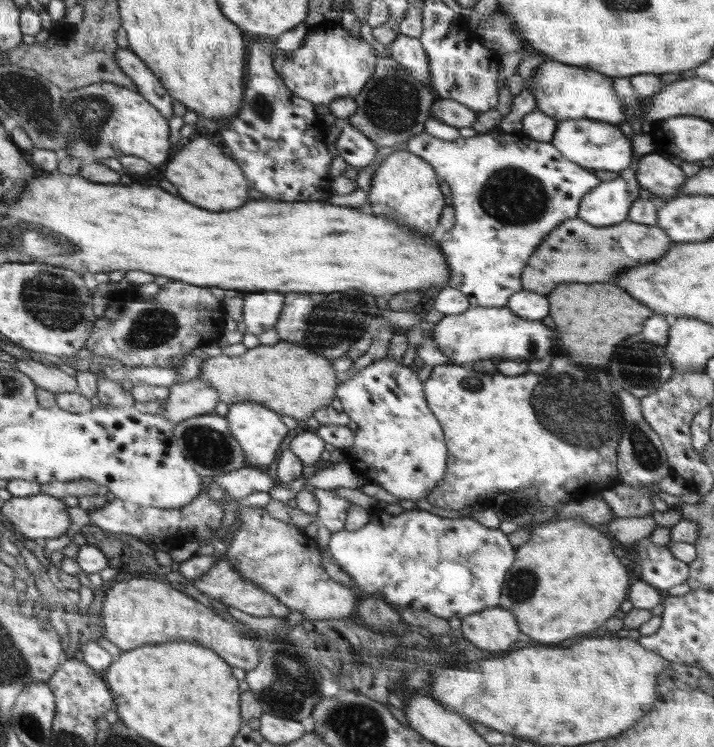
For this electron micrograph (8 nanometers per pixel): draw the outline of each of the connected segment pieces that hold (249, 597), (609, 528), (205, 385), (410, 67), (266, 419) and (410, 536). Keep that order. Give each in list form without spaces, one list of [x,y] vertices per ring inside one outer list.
[[[230,559],[218,560],[208,572],[205,572],[200,578],[193,579],[192,582],[200,592],[208,595],[223,609],[226,606],[233,606],[255,617],[285,617],[291,611],[288,610],[288,605],[284,605],[272,593],[266,593],[260,585],[252,583],[250,579],[240,578],[240,571],[234,569]]]
[[[648,515],[615,518],[612,522],[604,524],[604,526],[605,532],[609,532],[609,534],[615,536],[616,541],[628,546],[650,536],[658,525],[652,515]]]
[[[194,378],[169,387],[169,396],[164,404],[164,417],[177,424],[188,418],[215,412],[220,396],[218,389],[208,381]]]
[[[399,34],[390,44],[391,58],[400,64],[408,74],[418,80],[422,86],[426,86],[432,94],[434,101],[439,100],[439,95],[430,85],[430,66],[427,53],[419,38],[410,38]]]
[[[236,402],[229,406],[226,418],[230,433],[239,441],[240,447],[246,453],[245,467],[261,468],[266,471],[268,464],[276,458],[280,442],[288,434],[288,428],[284,426],[282,418],[278,416],[276,411],[272,411],[271,408],[258,402]]]
[[[378,507],[370,513],[365,528],[325,535],[324,545],[330,548],[334,562],[351,576],[354,584],[360,586],[364,598],[375,592],[381,593],[392,608],[396,605],[398,609],[412,607],[447,621],[452,616],[463,620],[469,614],[499,605],[504,576],[514,564],[516,549],[500,529],[486,528],[471,516],[450,519],[420,509],[394,515]]]

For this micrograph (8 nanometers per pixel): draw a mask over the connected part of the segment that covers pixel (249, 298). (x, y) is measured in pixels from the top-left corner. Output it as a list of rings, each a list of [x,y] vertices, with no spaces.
[[[278,291],[246,292],[243,304],[242,328],[258,336],[279,322],[284,309],[285,293]]]

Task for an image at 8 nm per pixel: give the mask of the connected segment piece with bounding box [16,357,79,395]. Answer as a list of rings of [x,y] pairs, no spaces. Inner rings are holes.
[[[19,357],[16,367],[24,374],[28,374],[38,384],[38,387],[47,388],[58,395],[68,392],[77,393],[79,390],[79,379],[70,376],[59,366],[48,366],[31,357]]]

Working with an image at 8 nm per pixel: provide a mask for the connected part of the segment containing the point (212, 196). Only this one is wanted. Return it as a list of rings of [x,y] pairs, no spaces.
[[[195,138],[179,146],[172,162],[166,166],[166,180],[178,188],[178,194],[182,198],[196,202],[196,206],[208,206],[208,210],[234,210],[250,198],[250,186],[240,166],[206,138]]]

